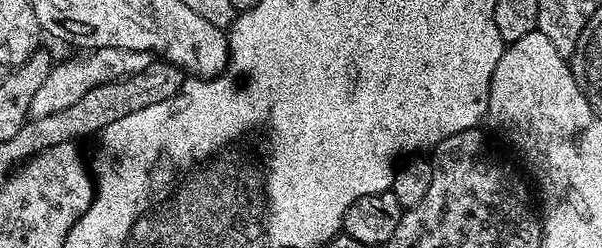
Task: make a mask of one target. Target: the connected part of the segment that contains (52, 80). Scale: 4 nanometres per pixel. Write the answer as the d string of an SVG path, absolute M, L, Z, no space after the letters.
M100 48L89 52L79 53L79 58L70 58L67 62L55 61L51 65L43 86L32 96L30 118L52 116L52 112L64 112L64 108L76 104L92 88L100 88L100 84L115 82L121 78L132 76L136 72L144 72L148 64L156 58L147 50L125 50L124 48Z

